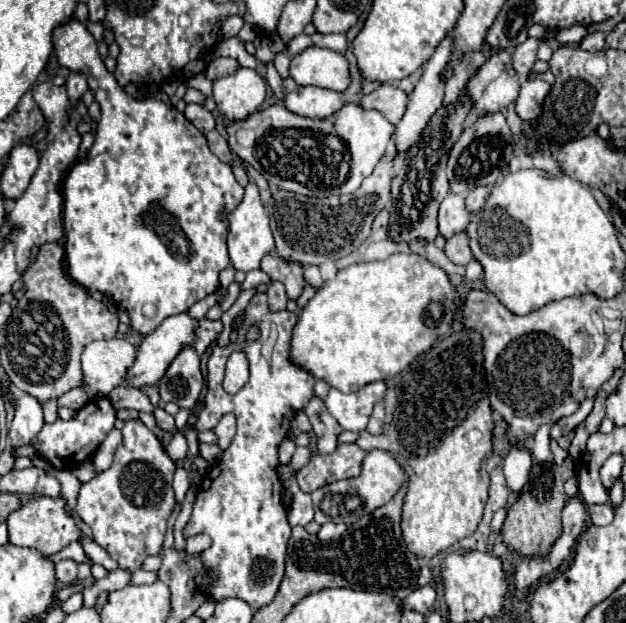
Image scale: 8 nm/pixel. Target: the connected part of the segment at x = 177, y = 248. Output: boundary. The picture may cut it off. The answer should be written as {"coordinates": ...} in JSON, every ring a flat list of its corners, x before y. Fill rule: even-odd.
{"coordinates":[[74,16,56,26,54,28,54,52,58,56,58,62,74,72,82,72,88,76,88,84,90,88,94,90,96,94,96,102,100,104,102,108,102,118,98,122,98,130,96,130,96,150,94,150,94,144,86,156,84,162,78,162,74,164,74,168,70,170,68,178,64,180,64,232,66,232,66,244,64,244,64,250,66,250,66,272,68,272,68,278,78,282,80,286,88,288,90,292,94,290,100,290,102,294,110,294,114,298,114,302,118,304,120,310,126,310,130,314,130,320,132,320,132,330,140,332,140,334,150,334,164,318,168,316,174,316,174,314,182,314,182,312,188,312,188,308,206,298,208,294,214,294,220,286,218,282,218,274,220,270,224,270,230,260,228,260,228,252,226,252,226,234,228,234,228,228,226,228,226,220,218,220,218,212,222,206,226,206,226,212,230,212,232,208,236,208,244,196,244,188,236,182,234,178,234,172,228,164,220,162,208,148,208,142,206,142,206,136,192,124,184,118,184,114,180,114,178,110,170,110,162,100,156,100,156,98,144,98,144,100,134,100,130,98,120,86,118,82,114,80,114,76,106,70,100,54,98,54,98,48,96,48,96,42,92,38,92,34,88,32,86,28,86,22,80,22,76,20],[162,212,168,212,172,214,172,222,156,222,156,216,160,216]]}

